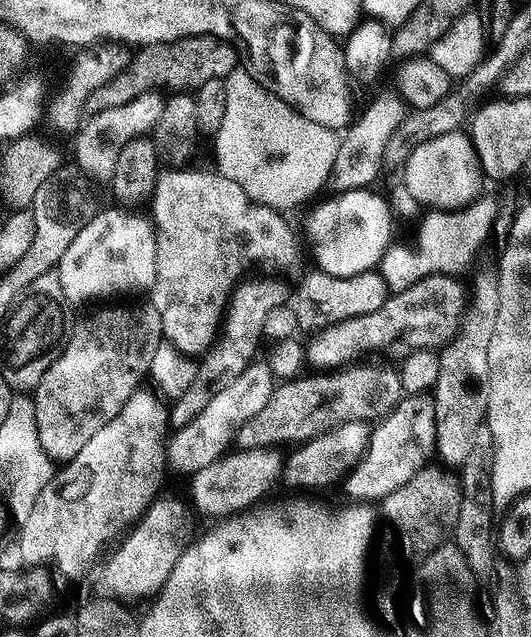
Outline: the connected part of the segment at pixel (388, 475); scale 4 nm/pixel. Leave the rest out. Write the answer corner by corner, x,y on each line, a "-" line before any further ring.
407,395
400,400
399,404
378,422
371,430
371,438
363,456
352,467
351,472
342,478
341,486
351,496
350,500
355,503
378,503
383,498
393,495
397,487
405,487
413,475
424,472
423,463
432,455
435,448
435,403
427,395

